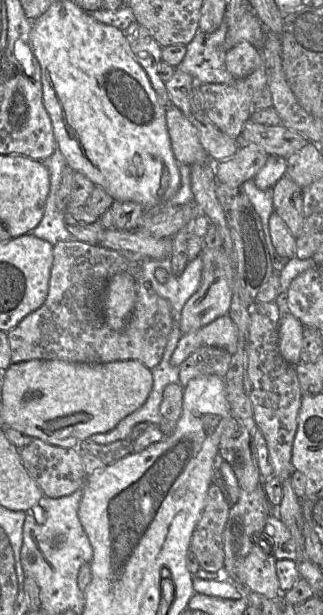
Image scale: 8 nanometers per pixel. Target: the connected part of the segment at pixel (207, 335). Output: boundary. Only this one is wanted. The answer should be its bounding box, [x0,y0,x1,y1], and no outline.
[201,314,238,355]

